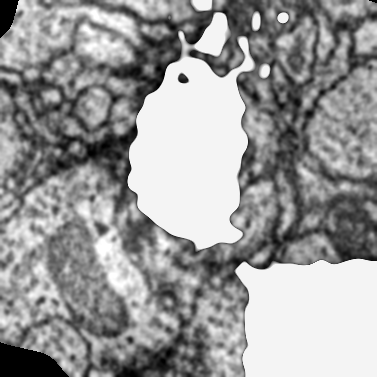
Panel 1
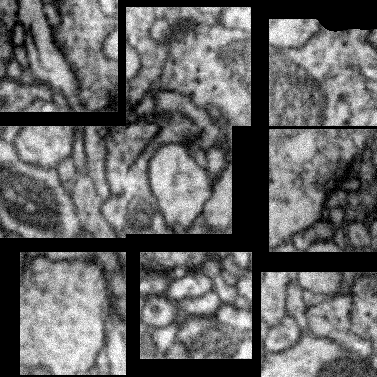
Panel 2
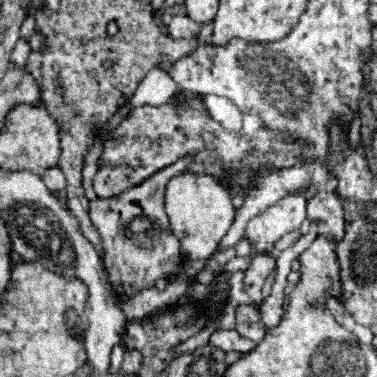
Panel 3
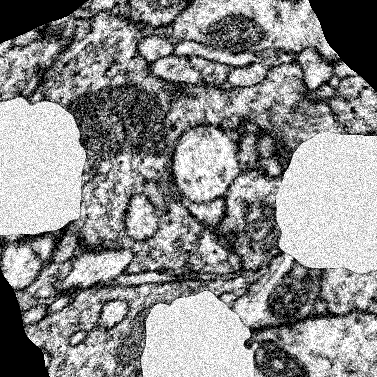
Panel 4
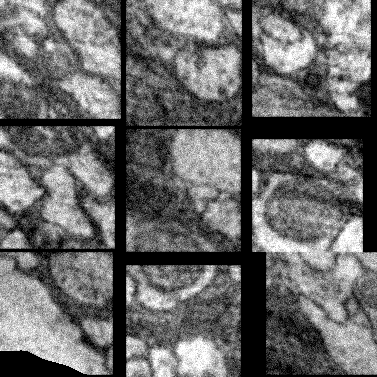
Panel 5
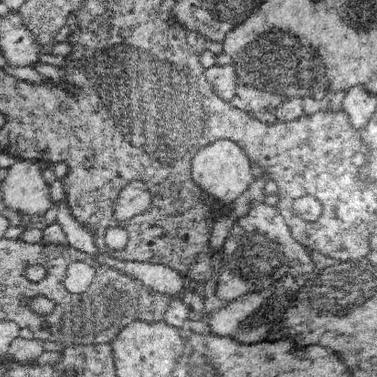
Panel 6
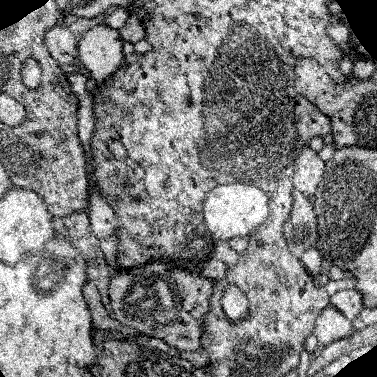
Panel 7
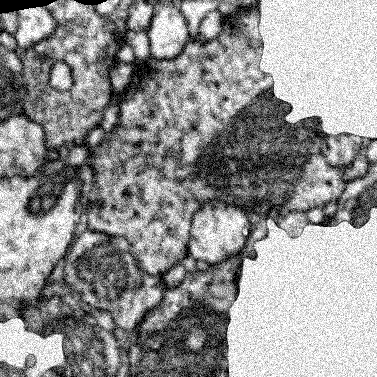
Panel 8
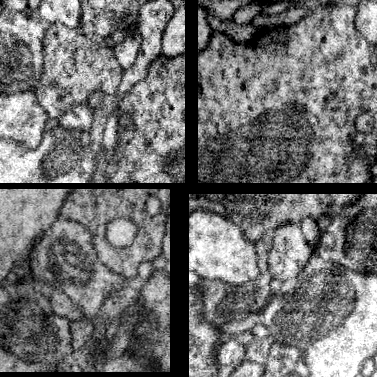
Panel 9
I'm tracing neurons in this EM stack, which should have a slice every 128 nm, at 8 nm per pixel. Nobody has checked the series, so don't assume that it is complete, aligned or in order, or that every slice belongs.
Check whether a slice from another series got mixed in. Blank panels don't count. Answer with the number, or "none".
5

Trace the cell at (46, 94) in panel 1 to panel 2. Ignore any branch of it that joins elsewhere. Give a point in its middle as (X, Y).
(358, 236)

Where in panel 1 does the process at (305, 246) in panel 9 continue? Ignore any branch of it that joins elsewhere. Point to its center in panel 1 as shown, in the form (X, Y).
(63, 256)

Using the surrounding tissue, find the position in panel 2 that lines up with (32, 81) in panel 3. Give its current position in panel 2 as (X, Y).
(30, 74)

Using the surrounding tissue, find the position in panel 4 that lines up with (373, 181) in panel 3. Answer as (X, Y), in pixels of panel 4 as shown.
(105, 25)

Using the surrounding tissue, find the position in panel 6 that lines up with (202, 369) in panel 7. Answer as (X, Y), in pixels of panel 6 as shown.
(345, 262)

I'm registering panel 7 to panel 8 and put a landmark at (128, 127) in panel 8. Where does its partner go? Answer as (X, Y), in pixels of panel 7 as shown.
(109, 155)

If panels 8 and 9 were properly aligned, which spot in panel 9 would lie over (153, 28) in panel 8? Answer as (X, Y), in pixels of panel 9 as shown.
(168, 19)

